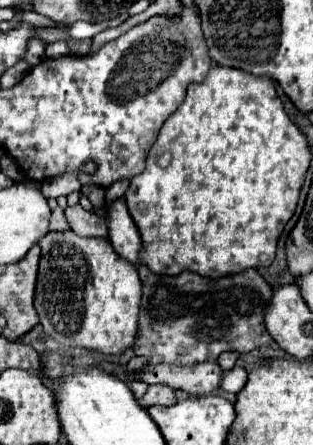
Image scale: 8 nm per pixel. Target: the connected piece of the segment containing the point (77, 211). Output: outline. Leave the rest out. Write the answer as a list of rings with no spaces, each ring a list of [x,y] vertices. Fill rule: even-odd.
[[[81,205],[65,207],[65,219],[69,227],[83,237],[107,237],[107,223],[103,217],[97,217],[91,211],[85,211]]]

